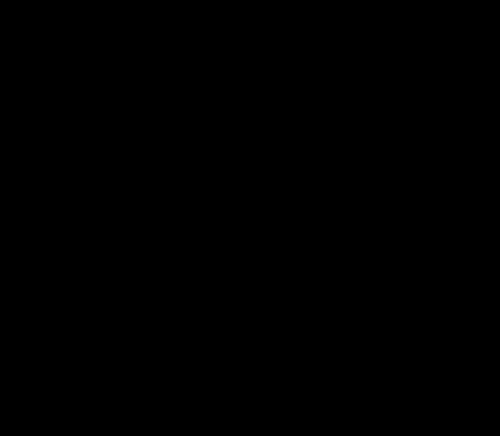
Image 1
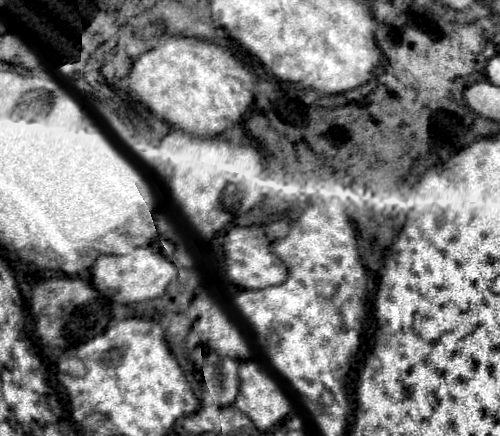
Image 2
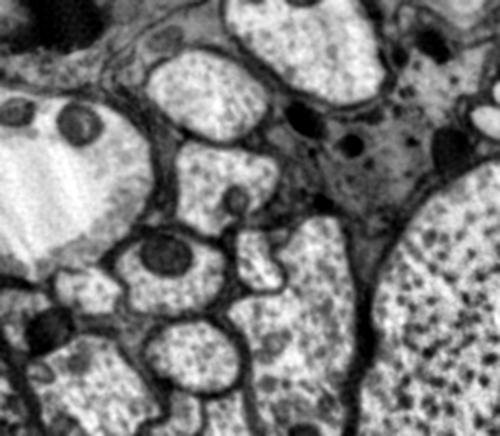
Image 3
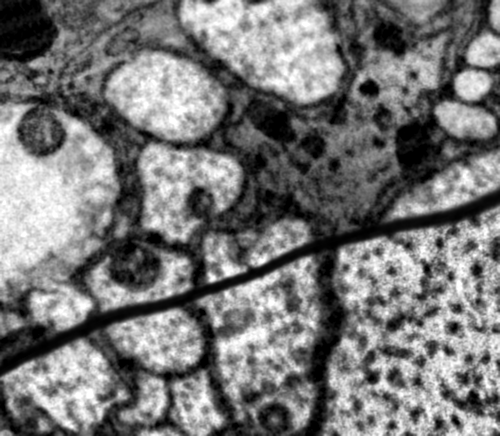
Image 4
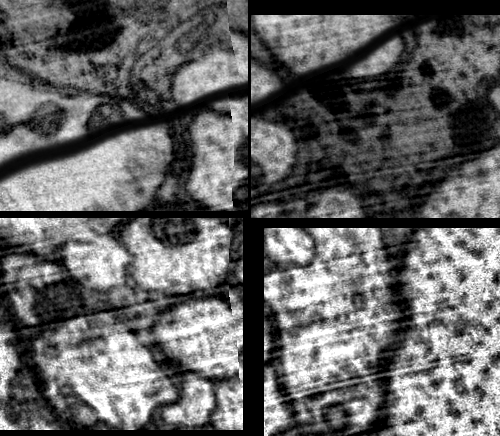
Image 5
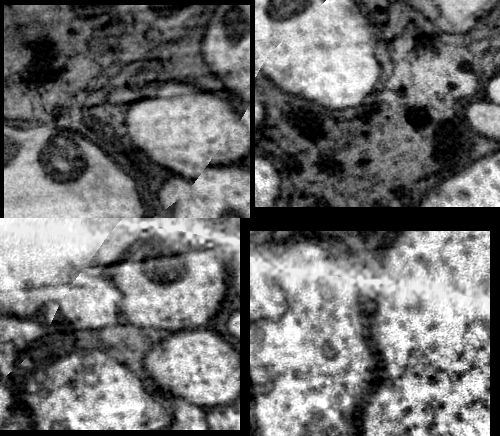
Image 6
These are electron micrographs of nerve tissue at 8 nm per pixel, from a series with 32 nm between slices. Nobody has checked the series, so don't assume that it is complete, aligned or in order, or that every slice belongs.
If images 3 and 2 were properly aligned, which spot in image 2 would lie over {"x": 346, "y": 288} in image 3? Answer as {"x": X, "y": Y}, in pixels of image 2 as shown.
{"x": 354, "y": 276}

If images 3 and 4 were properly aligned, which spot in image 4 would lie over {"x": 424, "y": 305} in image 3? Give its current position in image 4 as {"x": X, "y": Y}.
{"x": 385, "y": 276}

